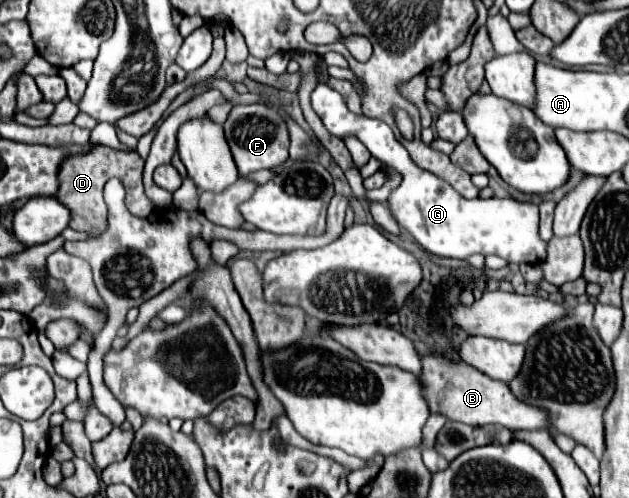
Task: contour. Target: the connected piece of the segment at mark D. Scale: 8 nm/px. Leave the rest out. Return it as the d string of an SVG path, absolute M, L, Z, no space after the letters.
M97 145L87 155L75 155L75 159L67 159L67 161L69 163L63 165L63 171L59 171L61 189L59 195L55 197L63 199L63 203L67 203L67 207L75 211L75 219L71 219L71 229L87 233L89 239L95 239L107 231L107 205L103 201L103 185L111 177L119 177L123 181L127 197L130 197L132 212L137 213L139 210L139 215L145 218L155 209L155 205L151 205L151 199L143 191L143 181L141 181L143 159L139 157L139 153L125 153L125 151L115 151L111 147Z

